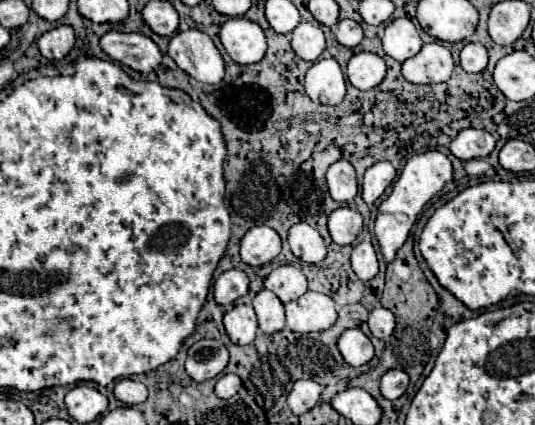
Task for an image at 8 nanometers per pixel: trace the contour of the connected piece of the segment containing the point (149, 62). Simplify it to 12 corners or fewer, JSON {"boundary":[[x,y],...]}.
{"boundary":[[107,31],[101,49],[117,63],[151,73],[161,51],[143,33]]}

